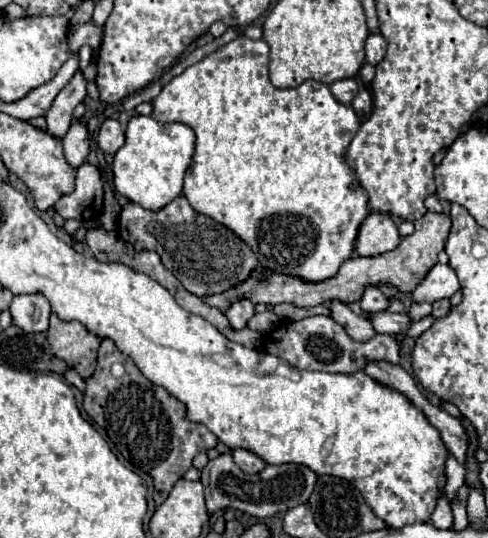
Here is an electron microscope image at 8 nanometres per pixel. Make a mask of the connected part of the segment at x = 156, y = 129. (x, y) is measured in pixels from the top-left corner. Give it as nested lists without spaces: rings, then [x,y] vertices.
[[[133,116],[125,136],[125,146],[117,150],[113,160],[115,190],[145,210],[161,210],[181,194],[183,176],[195,150],[195,132],[179,122],[161,124],[151,116]]]

